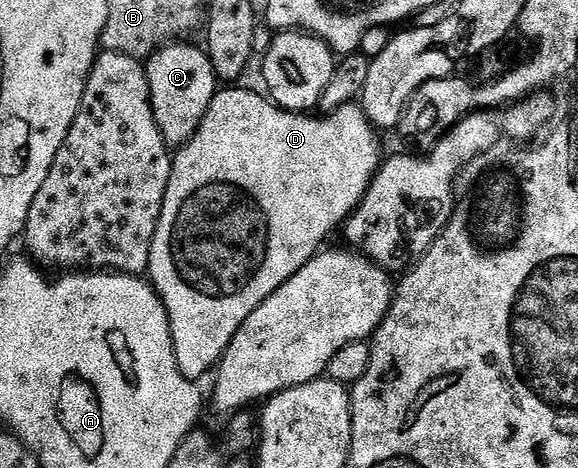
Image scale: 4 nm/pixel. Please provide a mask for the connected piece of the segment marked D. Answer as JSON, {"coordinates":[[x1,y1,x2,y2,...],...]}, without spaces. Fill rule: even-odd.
{"coordinates":[[237,88,218,89,211,100,207,112,201,118,195,136,185,146,176,151,173,158,173,171,167,184,167,196,163,200,163,212,159,216,159,224,155,232,155,240,151,244,151,260,147,271,148,281,154,290,161,295,161,302,169,317,169,327,173,337,173,351,179,372,188,382,196,383,205,373,212,371,225,355,231,340,239,332,239,328,272,294,279,289,299,268,303,268,326,245,325,237,333,229,340,227,345,219,356,210,357,205,365,198,377,169,381,167,383,153,378,131,375,129,365,111,357,104,346,104,338,110,326,113,325,118,312,118,309,112,284,110,282,106,270,100,264,93,256,94,253,90,233,90]]}

